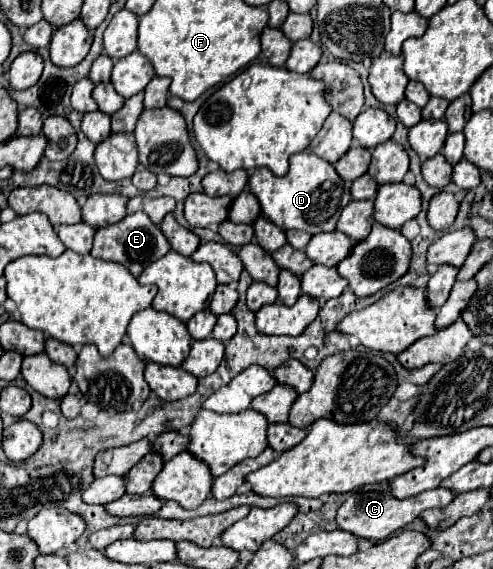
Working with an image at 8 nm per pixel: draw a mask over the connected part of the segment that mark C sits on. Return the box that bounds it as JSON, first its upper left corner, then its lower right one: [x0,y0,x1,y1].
[335,482,453,542]

